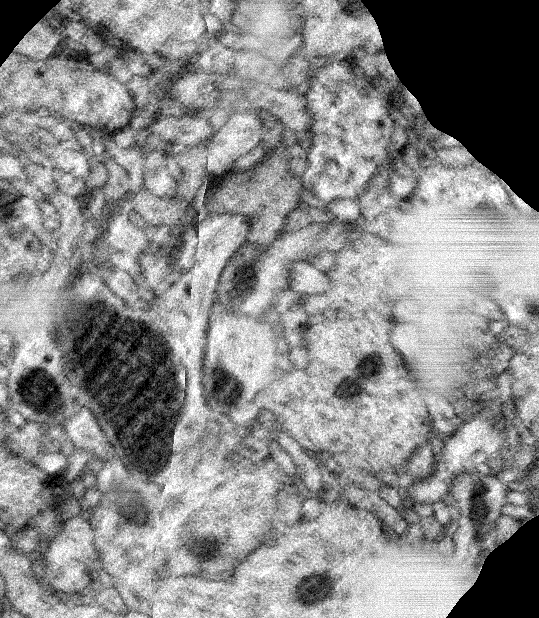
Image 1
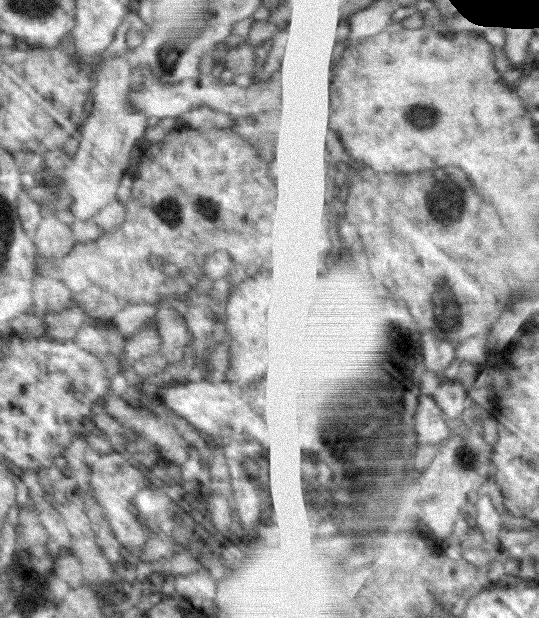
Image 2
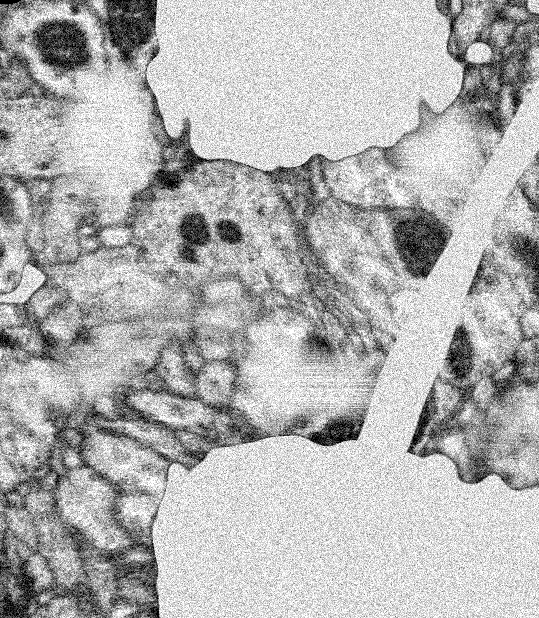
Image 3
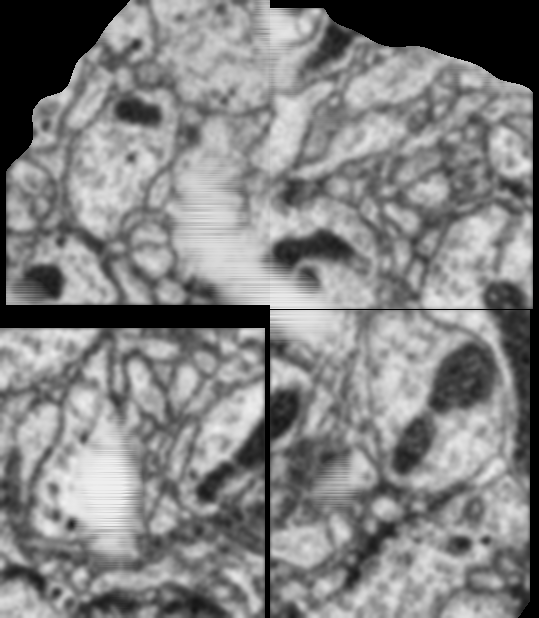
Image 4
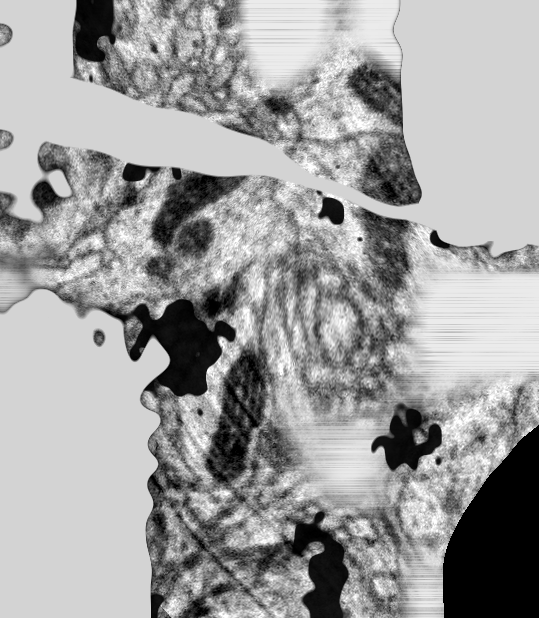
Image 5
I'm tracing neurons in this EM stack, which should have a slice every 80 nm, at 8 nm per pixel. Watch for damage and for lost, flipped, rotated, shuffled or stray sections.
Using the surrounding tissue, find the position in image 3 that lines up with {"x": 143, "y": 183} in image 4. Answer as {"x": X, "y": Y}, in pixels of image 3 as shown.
{"x": 20, "y": 258}

